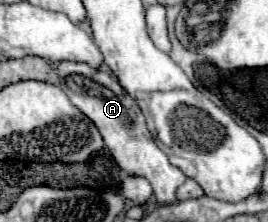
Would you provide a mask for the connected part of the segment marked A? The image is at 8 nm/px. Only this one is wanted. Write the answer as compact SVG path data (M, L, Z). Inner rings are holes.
M60 61L58 67L60 87L68 95L68 99L98 127L104 145L120 165L120 169L128 175L144 177L150 181L154 189L154 197L160 205L172 205L178 201L176 189L186 181L186 175L168 161L168 155L156 145L154 137L146 127L146 119L138 109L136 101L122 89L114 75L108 75L102 69L94 69L86 63Z

